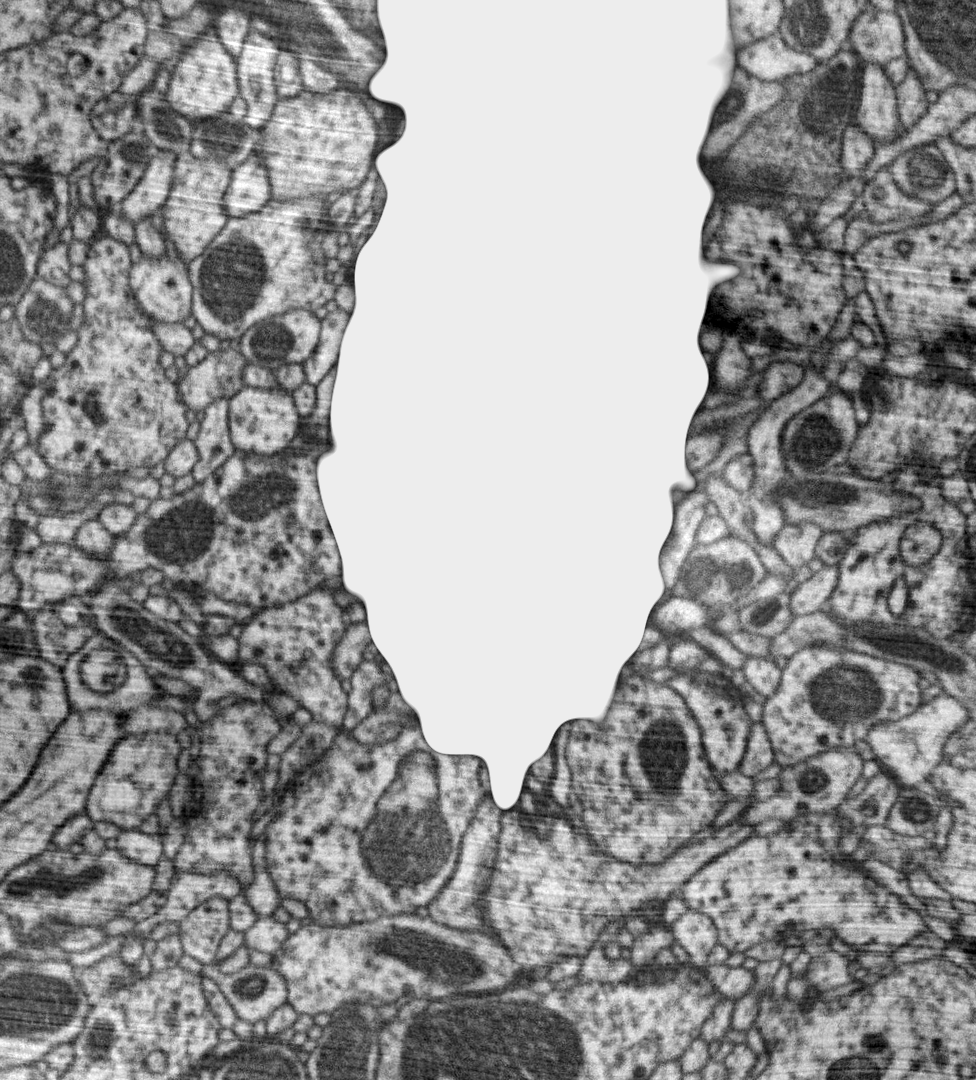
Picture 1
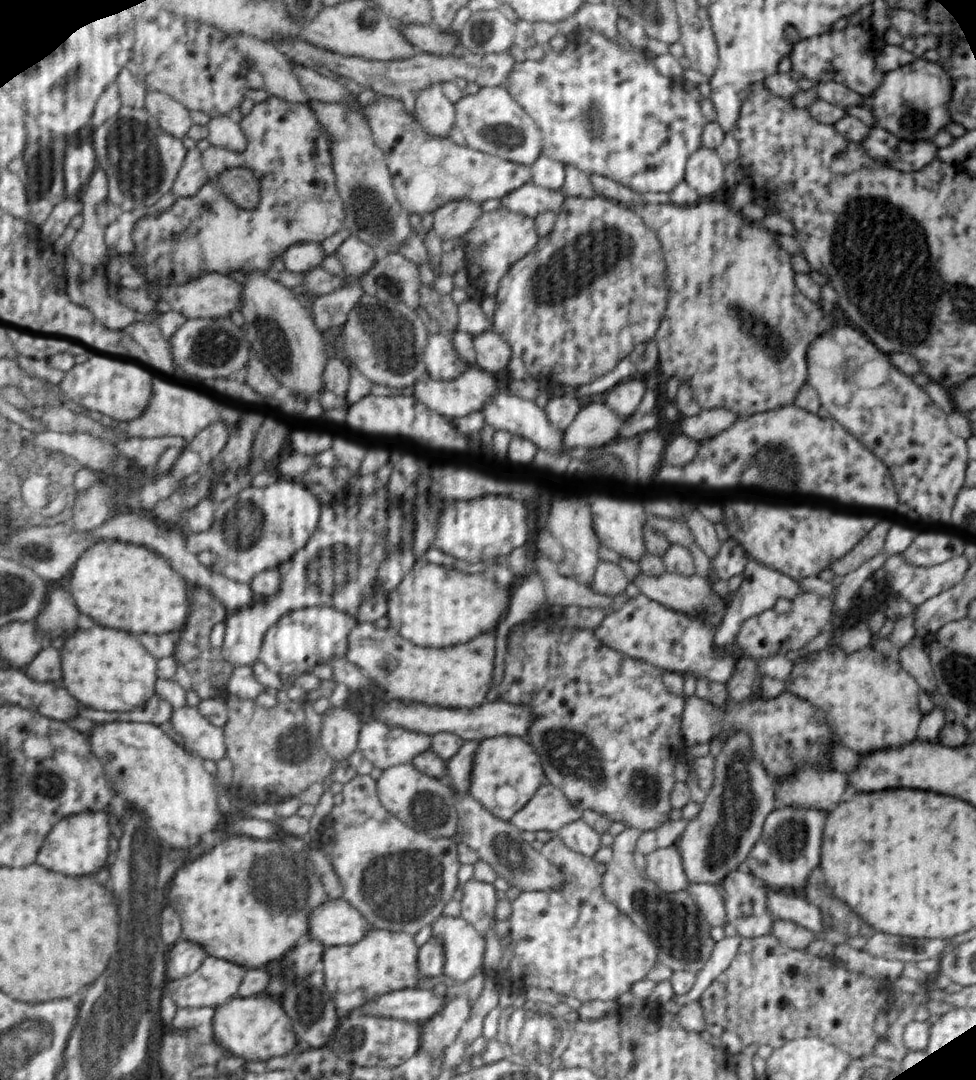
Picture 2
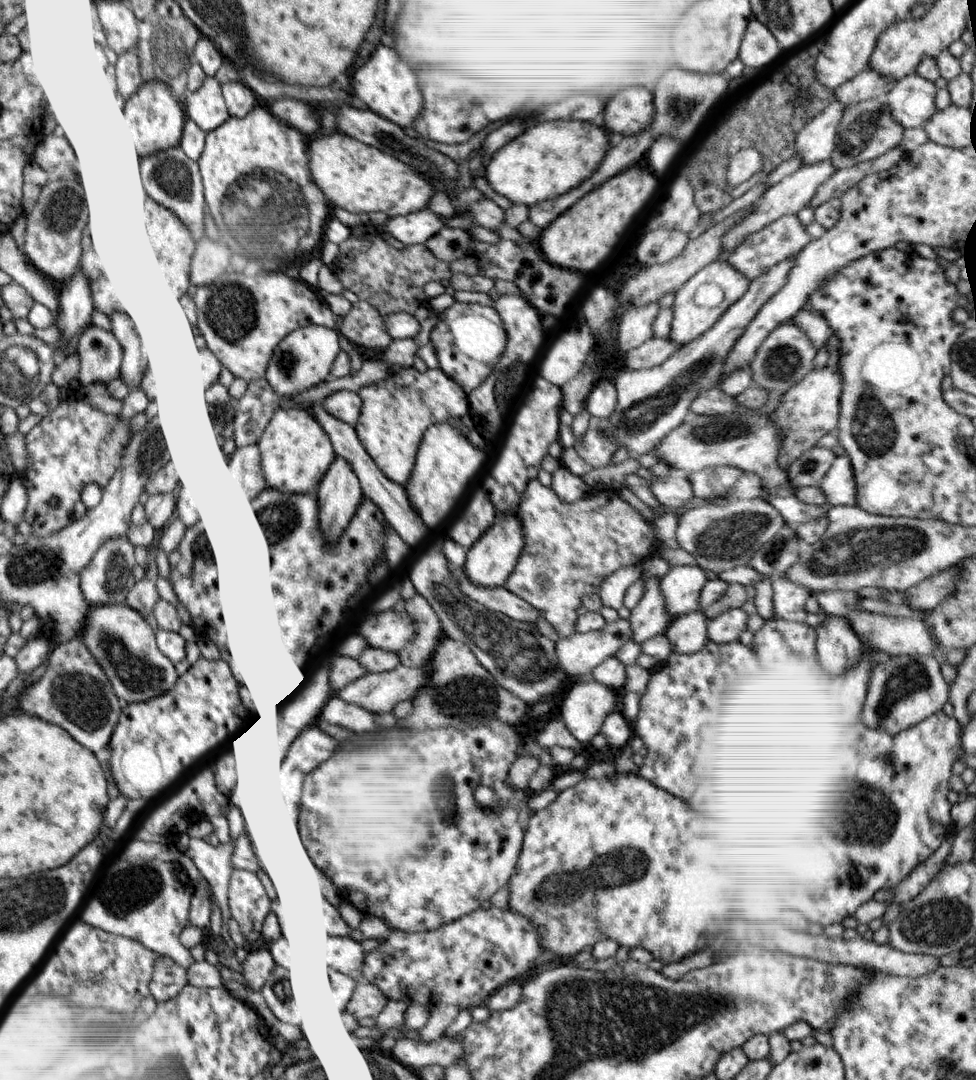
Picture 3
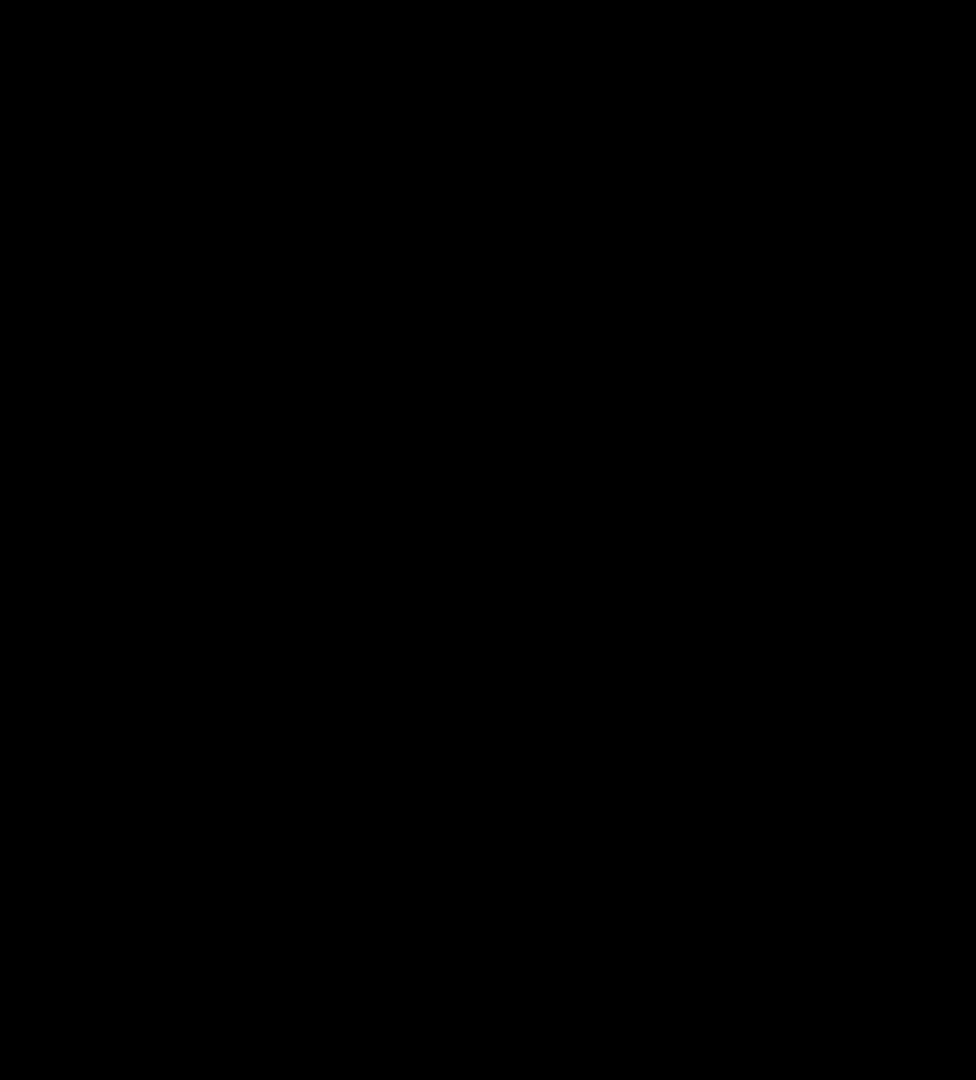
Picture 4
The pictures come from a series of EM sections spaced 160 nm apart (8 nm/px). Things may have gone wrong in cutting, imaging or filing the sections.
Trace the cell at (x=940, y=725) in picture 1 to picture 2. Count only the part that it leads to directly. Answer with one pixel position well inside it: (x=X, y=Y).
(x=436, y=116)

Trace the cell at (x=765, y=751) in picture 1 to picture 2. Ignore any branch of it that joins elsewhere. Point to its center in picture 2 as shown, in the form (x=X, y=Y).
(x=530, y=199)

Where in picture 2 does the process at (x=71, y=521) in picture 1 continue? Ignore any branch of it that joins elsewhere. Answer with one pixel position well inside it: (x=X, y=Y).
(x=708, y=897)

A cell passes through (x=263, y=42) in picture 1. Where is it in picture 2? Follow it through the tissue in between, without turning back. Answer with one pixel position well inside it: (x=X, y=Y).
(x=215, y=982)

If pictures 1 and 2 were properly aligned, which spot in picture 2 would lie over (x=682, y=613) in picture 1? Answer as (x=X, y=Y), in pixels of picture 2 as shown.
(x=428, y=347)

